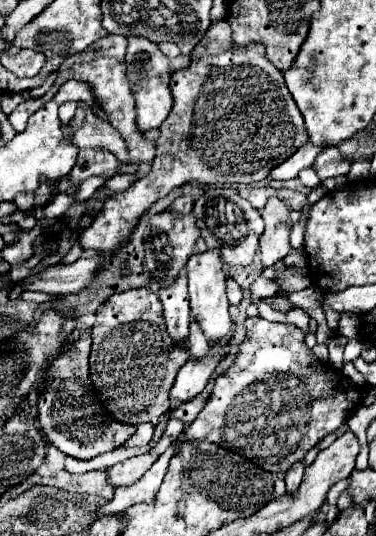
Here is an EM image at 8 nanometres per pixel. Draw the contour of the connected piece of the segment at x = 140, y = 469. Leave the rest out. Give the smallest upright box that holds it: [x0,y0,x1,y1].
[108,454,158,486]

